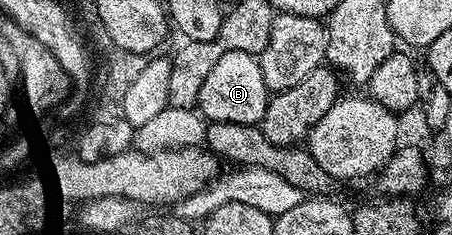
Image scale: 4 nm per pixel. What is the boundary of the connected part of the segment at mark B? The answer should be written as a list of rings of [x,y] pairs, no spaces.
[[[226,51],[212,68],[201,75],[202,83],[198,86],[198,104],[202,118],[211,122],[227,122],[228,124],[248,124],[257,126],[262,121],[268,101],[268,91],[265,86],[265,74],[261,72],[259,59],[253,54],[240,51]]]

